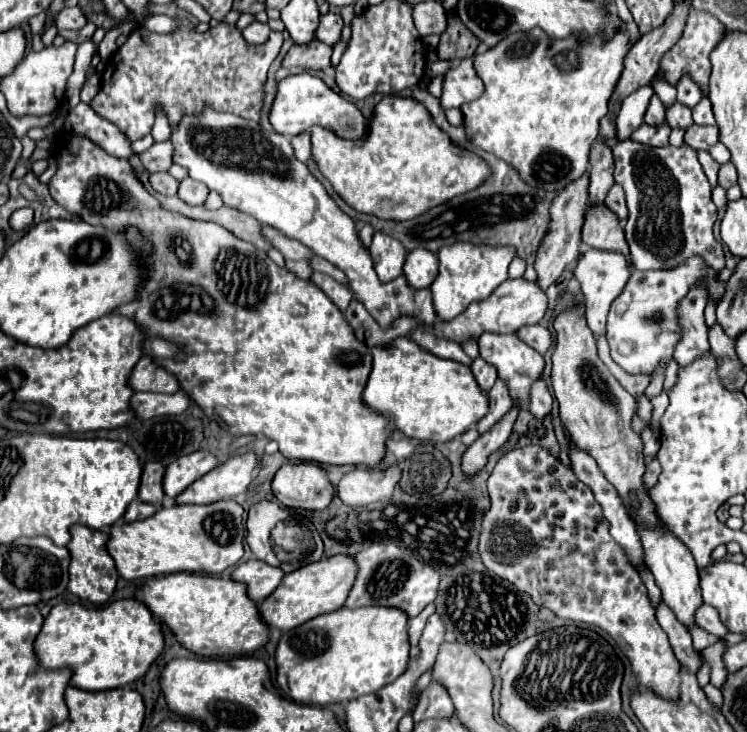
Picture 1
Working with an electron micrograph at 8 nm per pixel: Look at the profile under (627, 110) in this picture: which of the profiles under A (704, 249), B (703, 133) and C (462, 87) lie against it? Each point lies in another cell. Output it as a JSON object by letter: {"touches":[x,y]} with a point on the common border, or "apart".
{"A":{"touches":[622,140]},"B":"apart","C":"apart"}

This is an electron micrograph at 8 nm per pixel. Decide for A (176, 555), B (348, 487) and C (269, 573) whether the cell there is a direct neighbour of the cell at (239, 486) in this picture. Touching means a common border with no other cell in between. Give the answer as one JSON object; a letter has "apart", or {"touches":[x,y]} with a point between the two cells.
{"A":{"touches":[203,504]},"B":"apart","C":"apart"}

